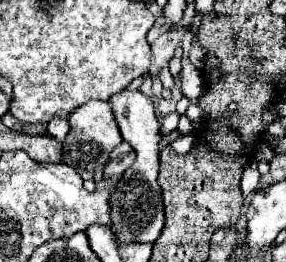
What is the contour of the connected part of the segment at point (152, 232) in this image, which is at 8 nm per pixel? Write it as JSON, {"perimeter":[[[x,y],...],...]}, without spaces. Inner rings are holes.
{"perimeter":[[[122,90],[110,98],[112,110],[118,120],[122,138],[136,150],[134,164],[116,182],[114,194],[110,198],[112,224],[118,242],[154,242],[164,226],[164,206],[162,190],[156,182],[158,178],[158,152],[160,152],[160,124],[154,114],[152,100],[140,90]]]}

